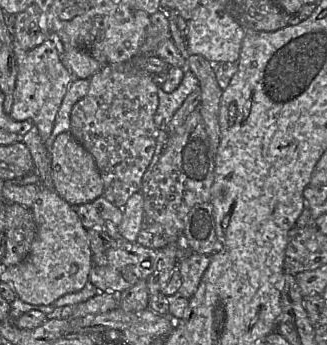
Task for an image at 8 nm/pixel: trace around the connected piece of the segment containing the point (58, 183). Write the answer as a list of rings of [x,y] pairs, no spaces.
[[[71,132],[60,133],[49,149],[53,190],[69,205],[77,207],[103,196],[103,182],[90,153],[73,137]]]

